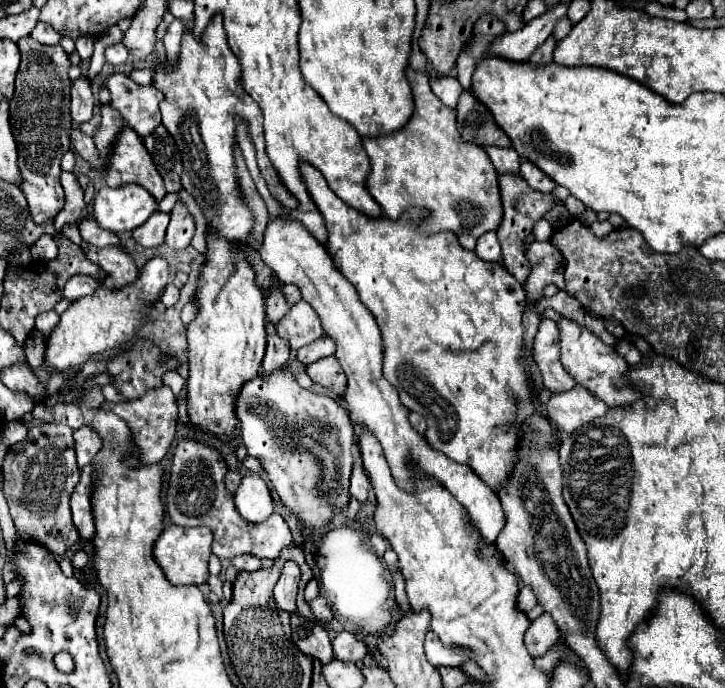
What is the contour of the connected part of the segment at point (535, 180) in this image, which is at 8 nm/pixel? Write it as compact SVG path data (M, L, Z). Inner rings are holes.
M522 161L520 173L530 183L530 187L536 191L550 193L556 187L556 183L548 175L542 175L542 171L538 171L538 167L534 167L534 163L530 163L530 161Z

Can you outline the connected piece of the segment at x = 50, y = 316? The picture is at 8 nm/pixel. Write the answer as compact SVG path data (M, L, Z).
M48 311L48 313L41 313L36 317L35 327L42 333L44 339L50 337L50 333L58 324L60 316L56 315L56 311Z

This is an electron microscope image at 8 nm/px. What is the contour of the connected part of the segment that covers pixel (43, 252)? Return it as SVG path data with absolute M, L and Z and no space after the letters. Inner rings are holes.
M43 235L31 247L33 262L50 261L54 259L58 253L58 247L52 236Z

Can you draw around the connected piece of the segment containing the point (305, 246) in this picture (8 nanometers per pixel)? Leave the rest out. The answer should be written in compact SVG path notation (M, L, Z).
M272 219L266 225L262 245L254 245L262 261L276 273L282 283L294 283L302 291L302 299L314 307L318 313L324 333L336 343L336 359L348 377L344 399L348 403L350 419L358 425L370 429L380 441L386 461L392 469L392 475L398 487L412 491L412 473L408 471L406 461L414 459L422 473L436 477L454 499L468 511L470 521L480 529L486 543L496 543L500 529L504 527L504 511L500 499L474 475L466 465L454 463L446 455L434 451L422 435L418 435L408 423L408 409L400 403L396 389L382 375L382 339L380 329L360 303L356 289L348 279L334 267L328 251L302 227L302 223L292 219Z

